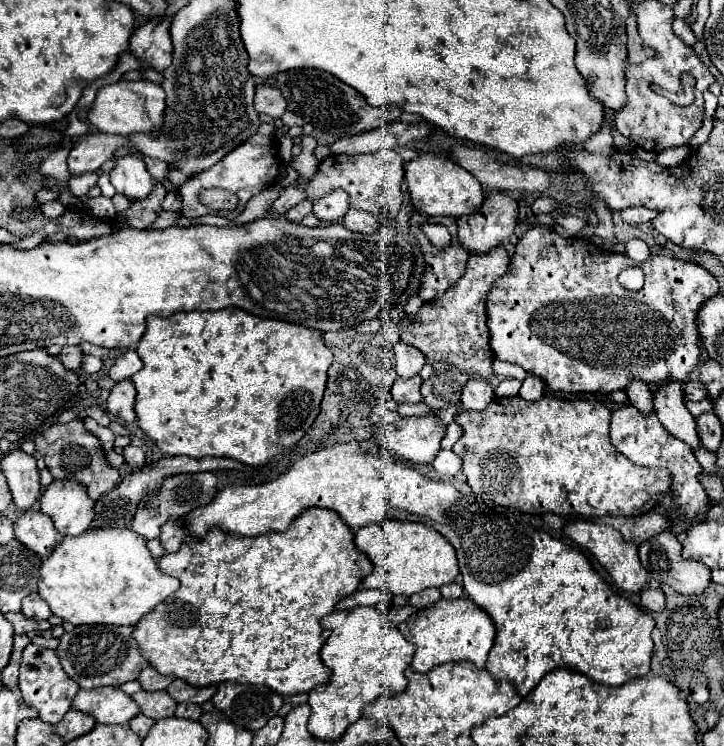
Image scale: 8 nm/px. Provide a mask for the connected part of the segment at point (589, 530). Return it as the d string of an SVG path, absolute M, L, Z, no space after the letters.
M570 521L566 527L564 527L566 535L576 541L578 545L582 545L584 549L588 549L596 559L598 563L608 571L608 575L612 577L614 585L624 591L624 593L642 593L646 587L648 587L648 573L646 569L640 565L640 559L638 559L638 547L626 543L622 539L622 535L618 535L618 531L614 531L614 527L608 527L608 525L598 525L598 523L588 523L588 521Z

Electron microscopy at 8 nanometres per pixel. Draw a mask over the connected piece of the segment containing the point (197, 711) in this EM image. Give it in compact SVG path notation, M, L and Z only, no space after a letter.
M182 703L176 709L176 717L182 717L182 719L198 721L200 715L202 715L202 707L200 705L194 705L194 703Z

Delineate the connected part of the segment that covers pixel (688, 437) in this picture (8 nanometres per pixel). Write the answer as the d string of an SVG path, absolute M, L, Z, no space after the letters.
M670 383L670 387L658 387L658 391L654 391L654 409L660 423L664 423L670 435L684 441L692 451L702 447L696 431L696 419L686 409L680 383Z

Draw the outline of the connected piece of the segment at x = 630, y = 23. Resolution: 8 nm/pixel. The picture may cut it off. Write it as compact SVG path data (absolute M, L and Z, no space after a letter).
M630 13L626 21L626 33L628 33L628 61L630 63L642 63L648 57L654 57L654 51L646 47L636 31L636 15Z

